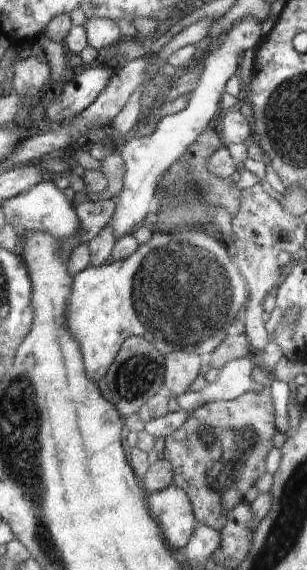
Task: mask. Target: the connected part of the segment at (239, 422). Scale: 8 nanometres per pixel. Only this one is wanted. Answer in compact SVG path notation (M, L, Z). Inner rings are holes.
M254 364L252 378L254 388L231 401L212 401L192 412L181 427L165 438L162 458L172 463L174 476L172 484L179 486L191 500L198 525L208 525L221 531L226 524L228 513L245 501L244 497L256 480L267 468L266 455L274 448L272 439L277 431L274 424L275 408L271 397L273 376L258 364Z

